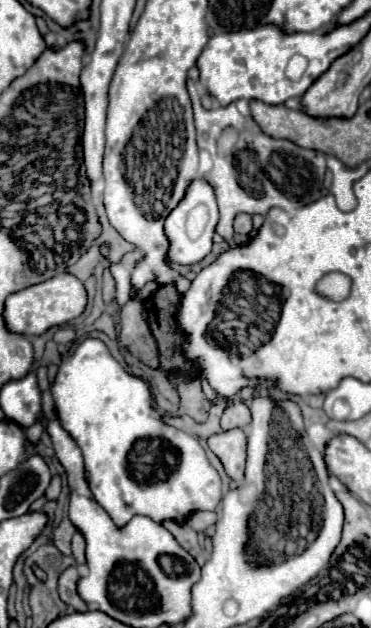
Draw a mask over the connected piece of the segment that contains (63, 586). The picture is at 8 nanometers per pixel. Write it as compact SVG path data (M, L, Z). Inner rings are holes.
M75 566L67 568L61 578L59 578L59 596L61 600L71 606L77 612L85 612L87 610L87 602L77 594L77 582L79 582L79 572Z

